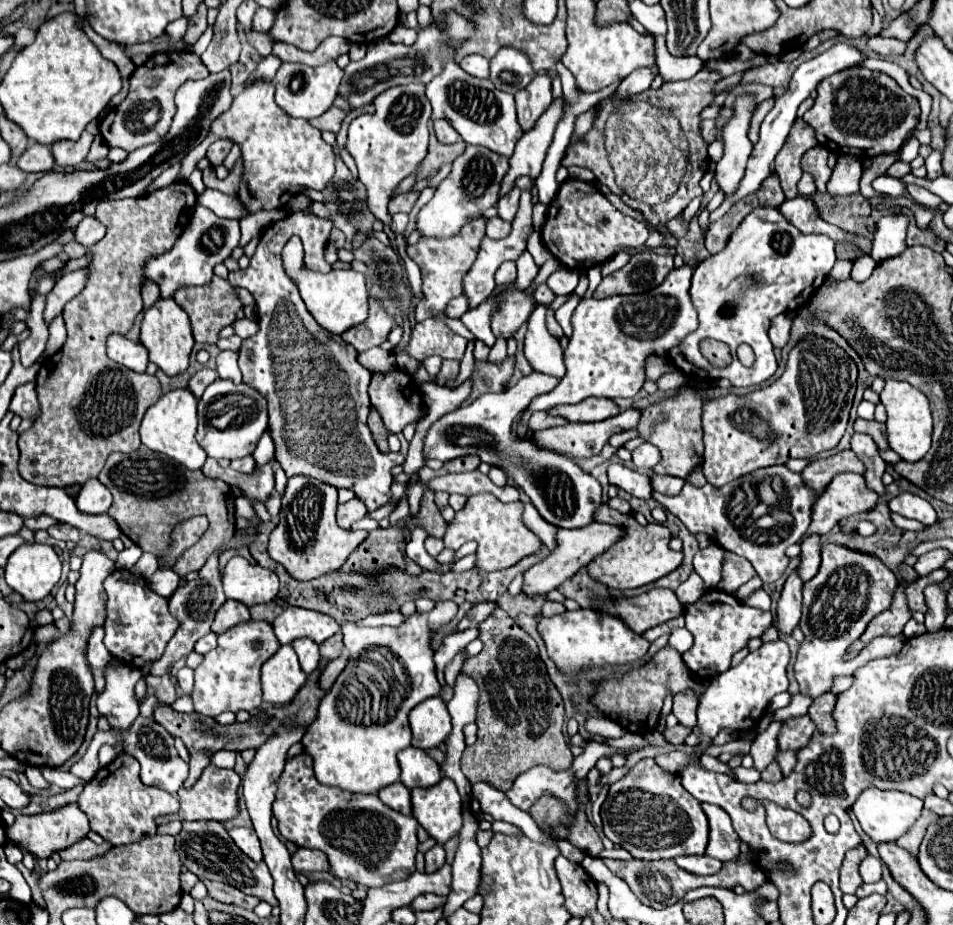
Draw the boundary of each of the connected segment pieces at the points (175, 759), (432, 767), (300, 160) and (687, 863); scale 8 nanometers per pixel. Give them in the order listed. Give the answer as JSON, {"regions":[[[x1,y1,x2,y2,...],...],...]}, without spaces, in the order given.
{"regions":[[[142,715,136,717,136,721,130,725,128,731,118,731,118,729,110,729,110,731,98,731,86,751,86,755,82,757,80,765,74,765,70,771,78,777,82,777,84,781,90,781,96,771,100,769,100,763,98,763,98,751,102,745,114,745,114,743,122,743,122,749,124,753,132,755,134,759,138,759,138,763,142,765,142,781,144,785,152,785,152,787,158,787,158,789,164,789,168,793,176,793,186,777,188,777,188,763,180,759,180,755,176,753,176,747,174,747,174,739,172,735,162,727,158,725,154,719,146,719]],[[406,747,398,753,398,765,400,765,400,781,408,787,430,787,436,785,442,775,438,763,426,755,426,751,416,747]],[[256,79,244,85,242,93,234,97,232,107,212,123,208,137,196,149,192,149,188,157,184,157,176,181,187,182,206,149,218,139,230,139,242,151,244,173,238,199,248,213,256,213,260,209,282,209,304,189,326,189,334,177,332,147,322,141,320,131,312,129,308,121,284,115,284,111,274,101,274,89,270,81]],[[702,855,702,857,676,857,674,861,676,861,678,867,682,867,684,871,694,873,694,875,714,875,722,867,720,861,716,861,708,855]]]}

